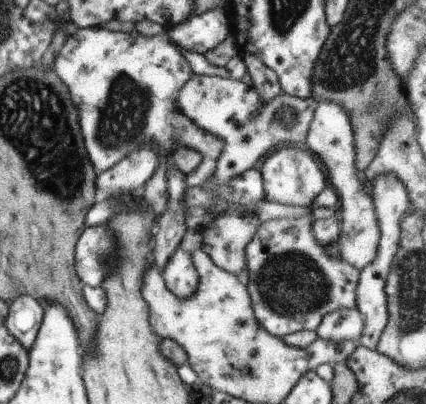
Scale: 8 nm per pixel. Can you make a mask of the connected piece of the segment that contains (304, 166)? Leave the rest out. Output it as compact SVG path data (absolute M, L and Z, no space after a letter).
M283 145L266 156L260 174L263 178L264 201L278 202L279 204L289 204L294 206L309 206L315 198L326 187L326 178L312 156L312 152L305 146Z

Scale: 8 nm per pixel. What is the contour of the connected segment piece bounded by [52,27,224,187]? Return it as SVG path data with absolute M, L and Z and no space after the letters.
M79 27L67 36L52 68L66 82L72 102L78 106L86 150L96 174L114 166L134 148L142 148L148 140L158 146L164 164L168 164L164 158L179 148L196 150L202 156L196 170L186 175L188 187L202 187L212 178L224 142L176 110L180 89L195 73L166 33L145 37Z

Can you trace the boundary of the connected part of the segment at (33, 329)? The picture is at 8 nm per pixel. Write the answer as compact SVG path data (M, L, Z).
M18 296L8 303L8 332L30 352L44 318L43 306L32 296Z

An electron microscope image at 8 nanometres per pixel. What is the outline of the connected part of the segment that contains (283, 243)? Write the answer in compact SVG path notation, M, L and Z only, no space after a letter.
M313 217L275 218L262 221L246 246L244 283L256 322L272 334L283 337L300 330L316 330L326 314L356 304L359 270L326 252L312 232Z

